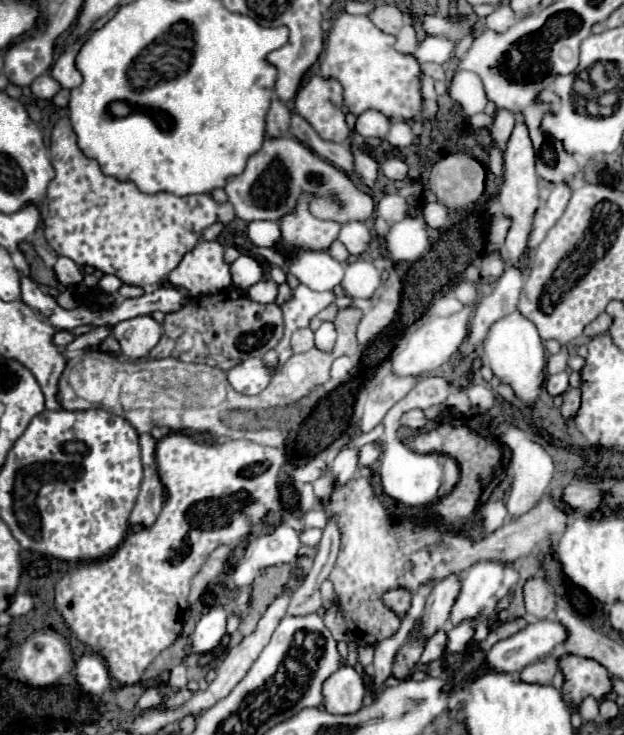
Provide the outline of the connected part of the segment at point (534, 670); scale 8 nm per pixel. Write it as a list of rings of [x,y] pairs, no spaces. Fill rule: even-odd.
[[[548,654],[542,660],[526,666],[518,676],[524,682],[538,682],[538,684],[550,684],[560,670],[560,656],[558,654]]]

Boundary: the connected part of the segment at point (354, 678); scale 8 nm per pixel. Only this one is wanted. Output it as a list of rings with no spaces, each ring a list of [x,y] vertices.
[[[344,662],[330,678],[326,678],[322,688],[324,708],[330,714],[352,714],[362,708],[364,682],[348,662]]]

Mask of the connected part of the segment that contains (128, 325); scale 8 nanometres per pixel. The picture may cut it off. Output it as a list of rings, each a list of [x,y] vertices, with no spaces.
[[[136,316],[114,326],[114,338],[120,342],[122,352],[132,360],[144,358],[162,338],[162,324],[152,316]]]

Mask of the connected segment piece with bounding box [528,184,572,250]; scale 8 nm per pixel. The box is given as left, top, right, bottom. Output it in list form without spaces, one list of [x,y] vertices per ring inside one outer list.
[[[556,184],[552,186],[550,196],[546,198],[546,202],[536,210],[536,218],[534,218],[534,230],[530,234],[530,242],[528,248],[536,248],[544,236],[548,234],[548,230],[558,222],[558,218],[562,216],[568,200],[572,196],[572,186],[570,184]]]

